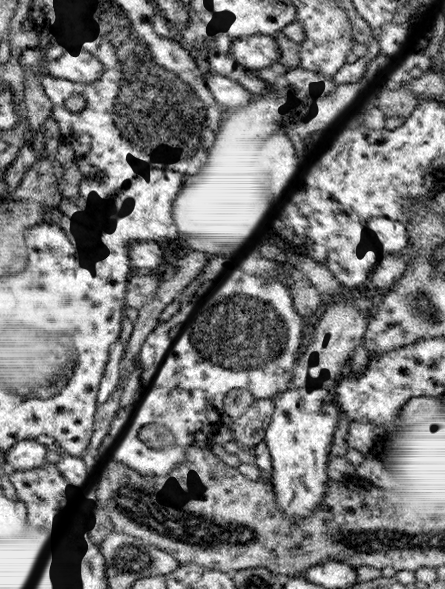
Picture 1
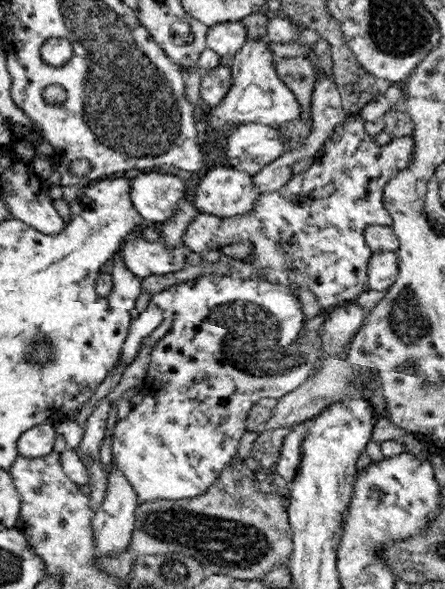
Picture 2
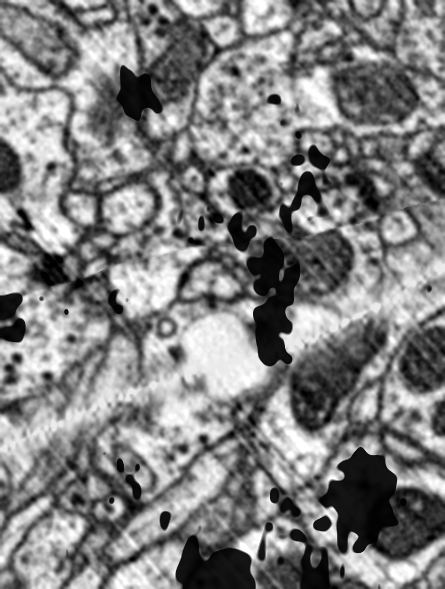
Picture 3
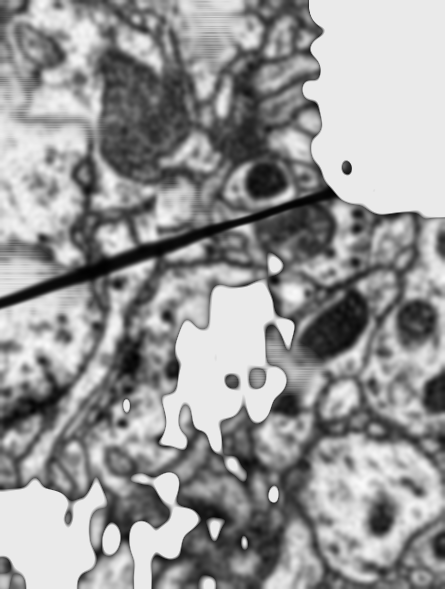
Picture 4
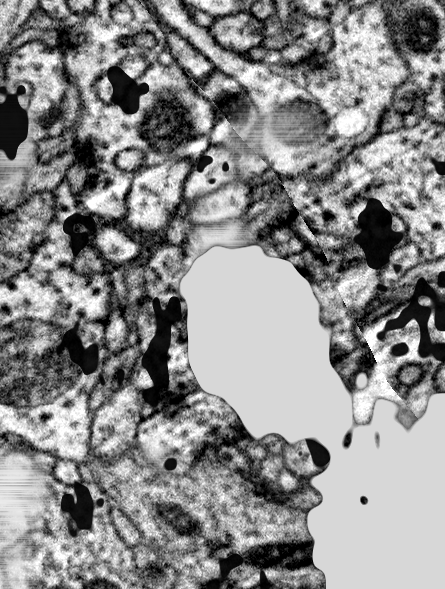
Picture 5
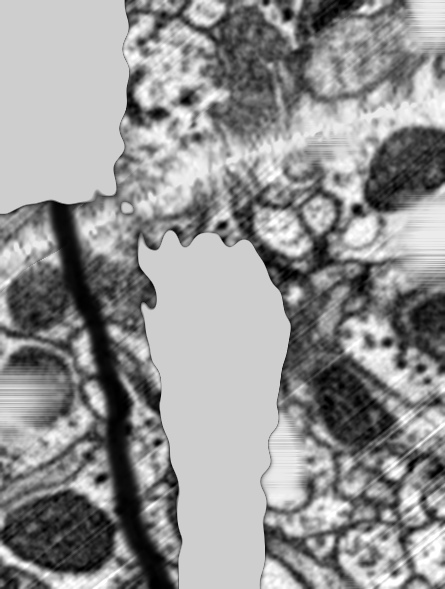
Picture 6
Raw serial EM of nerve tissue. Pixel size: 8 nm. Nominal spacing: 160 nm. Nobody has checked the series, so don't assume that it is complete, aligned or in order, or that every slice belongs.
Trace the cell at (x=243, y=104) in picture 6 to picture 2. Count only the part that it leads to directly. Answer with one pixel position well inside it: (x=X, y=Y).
(x=180, y=39)

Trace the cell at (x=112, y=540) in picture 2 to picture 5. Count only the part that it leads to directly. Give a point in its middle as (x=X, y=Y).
(x=113, y=427)

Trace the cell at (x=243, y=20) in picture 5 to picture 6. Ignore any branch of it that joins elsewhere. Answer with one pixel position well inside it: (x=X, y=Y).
(x=206, y=11)

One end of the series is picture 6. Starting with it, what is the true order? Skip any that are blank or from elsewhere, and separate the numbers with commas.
6, 3, 4, 2, 1, 5

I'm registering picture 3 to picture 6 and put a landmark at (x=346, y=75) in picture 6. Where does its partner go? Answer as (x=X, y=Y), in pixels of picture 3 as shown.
(x=65, y=71)

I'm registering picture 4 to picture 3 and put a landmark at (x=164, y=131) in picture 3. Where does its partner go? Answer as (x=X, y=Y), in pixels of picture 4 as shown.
(x=190, y=123)

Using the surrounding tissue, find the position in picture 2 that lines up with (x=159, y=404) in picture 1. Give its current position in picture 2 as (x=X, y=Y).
(x=184, y=412)

